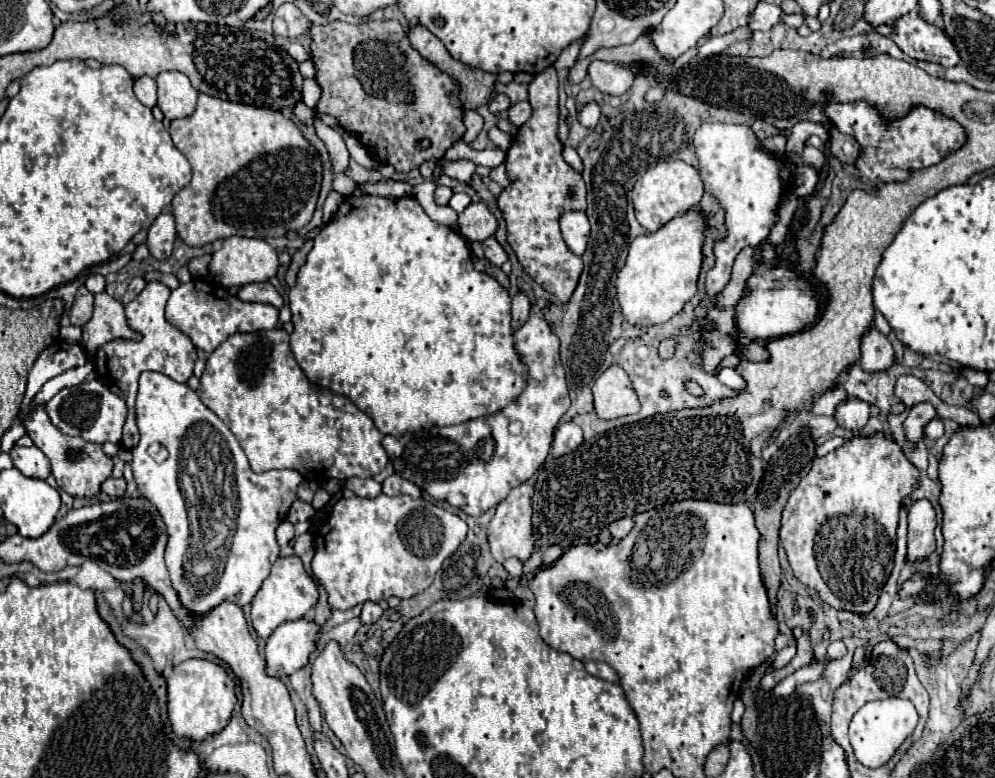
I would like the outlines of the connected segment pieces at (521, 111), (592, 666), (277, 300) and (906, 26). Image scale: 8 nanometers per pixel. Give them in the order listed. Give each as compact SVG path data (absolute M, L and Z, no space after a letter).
M517 102L509 108L509 120L513 122L513 126L523 126L531 116L531 104L529 102Z
M589 661L585 664L585 668L587 668L589 674L593 674L593 676L597 676L597 678L603 678L603 680L607 680L607 682L619 684L617 672L615 672L609 664L605 664L605 662Z
M269 282L261 284L245 284L239 288L239 300L243 302L265 302L275 308L283 306L283 298L277 294L277 290Z
M915 12L905 14L905 18L897 20L895 28L879 26L879 34L889 36L895 44L913 60L935 62L941 66L957 66L961 62L953 42L945 38L945 32L929 22L925 22Z

